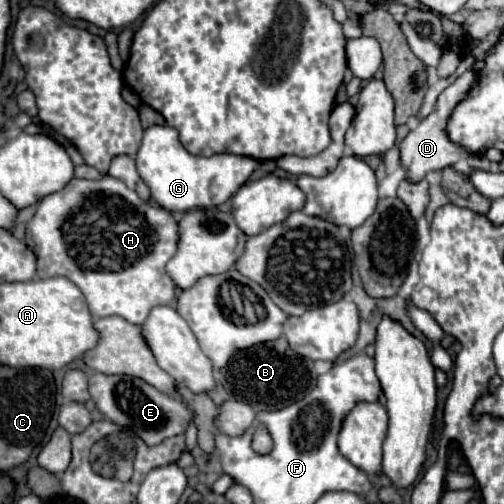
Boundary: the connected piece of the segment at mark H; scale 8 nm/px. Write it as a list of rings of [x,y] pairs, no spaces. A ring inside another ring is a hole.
[[[104,174],[100,180],[72,178],[62,190],[42,198],[36,214],[26,224],[26,244],[36,256],[36,278],[64,276],[86,296],[94,318],[122,316],[132,324],[144,322],[152,306],[170,304],[176,286],[166,274],[166,262],[176,254],[176,220],[170,212],[138,198],[118,178]]]

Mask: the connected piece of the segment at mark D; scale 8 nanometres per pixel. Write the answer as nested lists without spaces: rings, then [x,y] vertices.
[[[466,72],[462,74],[450,88],[446,88],[440,98],[438,98],[438,106],[436,110],[424,118],[420,122],[420,126],[416,130],[412,130],[402,142],[400,142],[400,162],[402,162],[402,168],[406,168],[406,180],[408,182],[420,182],[426,178],[428,172],[432,170],[442,170],[446,166],[454,166],[464,154],[466,150],[460,150],[460,146],[456,146],[454,142],[448,142],[448,134],[444,134],[444,122],[448,122],[448,114],[452,114],[456,102],[460,98],[464,98],[464,94],[468,92],[468,86],[472,84],[472,78],[474,78],[474,72]]]

